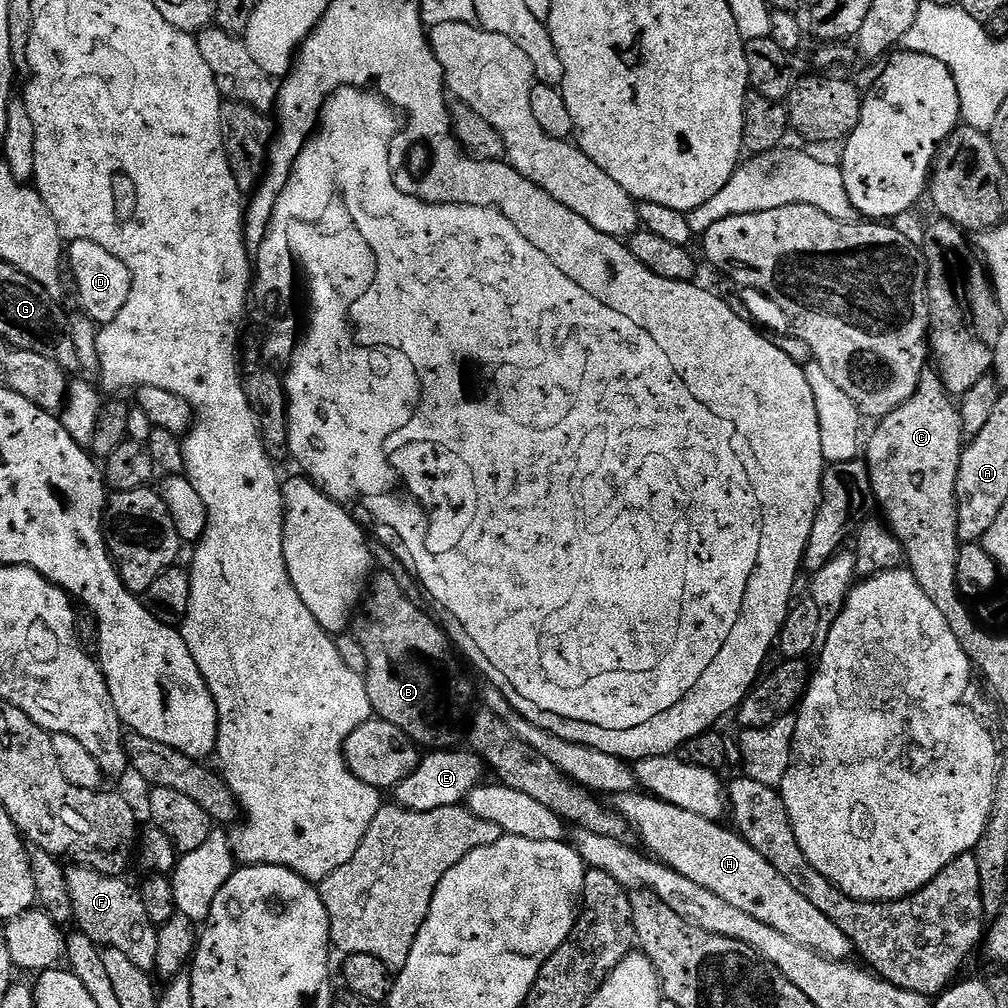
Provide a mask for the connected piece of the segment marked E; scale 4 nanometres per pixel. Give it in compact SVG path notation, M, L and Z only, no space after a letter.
M448 750L432 751L436 752L430 753L429 756L428 753L421 755L420 765L401 784L396 785L394 789L394 795L396 795L395 803L399 807L411 812L429 812L439 808L455 808L463 805L467 801L468 795L485 779L483 776L484 772L486 776L486 765L475 752L471 750L463 750L464 752L444 752Z

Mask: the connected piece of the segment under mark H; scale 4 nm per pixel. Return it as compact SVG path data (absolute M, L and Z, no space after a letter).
M625 793L615 797L614 803L615 811L640 835L649 848L647 851L661 864L682 874L682 878L706 886L706 890L718 894L718 898L730 902L730 906L750 914L750 918L758 918L758 922L766 922L766 926L778 930L778 934L786 934L786 938L814 950L819 956L844 962L851 957L848 955L853 955L850 938L846 938L822 910L817 910L803 894L798 894L798 890L794 890L754 846L747 844L739 832L662 802L651 794Z

